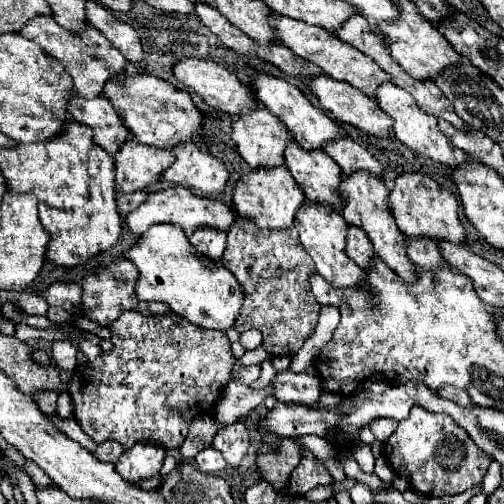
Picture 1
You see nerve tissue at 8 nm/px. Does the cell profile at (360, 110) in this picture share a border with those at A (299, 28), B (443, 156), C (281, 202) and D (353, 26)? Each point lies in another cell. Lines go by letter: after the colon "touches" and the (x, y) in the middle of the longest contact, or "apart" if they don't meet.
A: touches (350, 85)
B: touches (387, 115)
C: apart
D: apart

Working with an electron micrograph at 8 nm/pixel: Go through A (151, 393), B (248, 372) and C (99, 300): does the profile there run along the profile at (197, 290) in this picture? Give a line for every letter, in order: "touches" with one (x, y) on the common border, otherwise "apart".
A: touches (194, 323)
B: apart
C: touches (136, 293)

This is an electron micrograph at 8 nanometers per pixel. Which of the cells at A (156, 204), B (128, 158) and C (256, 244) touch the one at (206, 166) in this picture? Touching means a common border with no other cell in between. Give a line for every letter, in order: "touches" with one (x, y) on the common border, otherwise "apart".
A: touches (184, 186)
B: touches (171, 164)
C: apart

